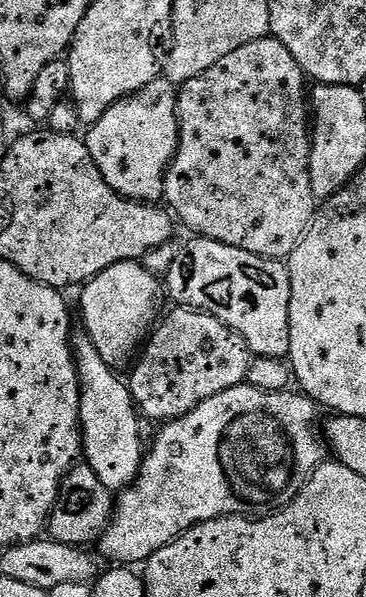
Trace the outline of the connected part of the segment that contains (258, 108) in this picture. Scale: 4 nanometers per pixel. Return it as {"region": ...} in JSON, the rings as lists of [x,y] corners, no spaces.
{"region":[[[259,39],[250,41],[250,45],[242,45],[242,49],[234,49],[227,57],[222,57],[215,65],[210,65],[206,73],[198,73],[198,77],[190,77],[190,81],[178,87],[178,121],[180,122],[180,140],[176,156],[168,166],[164,178],[163,202],[170,208],[171,214],[180,219],[192,230],[193,236],[202,239],[213,239],[222,245],[230,245],[234,249],[242,249],[246,253],[254,253],[263,259],[287,260],[292,251],[300,243],[300,238],[308,231],[312,218],[316,216],[318,198],[311,189],[310,181],[310,149],[312,148],[312,132],[310,130],[310,91],[306,86],[303,69],[294,61],[290,49],[282,45],[282,41]]]}

